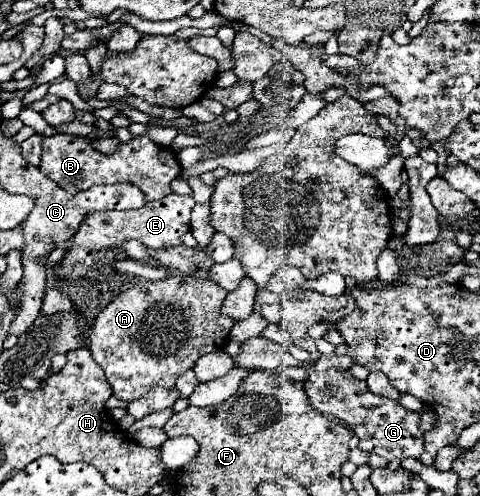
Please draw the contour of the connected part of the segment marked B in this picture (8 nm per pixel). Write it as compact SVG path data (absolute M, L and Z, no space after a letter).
M67 133L43 137L43 153L39 169L59 187L71 191L71 195L75 195L75 191L87 191L93 185L113 185L113 183L137 185L143 191L146 202L163 199L169 193L173 193L171 181L179 175L181 165L177 161L177 153L171 147L159 147L149 137L139 135L133 137L129 143L119 143L115 153L105 155L93 147L93 141L85 139L97 137L67 135Z

